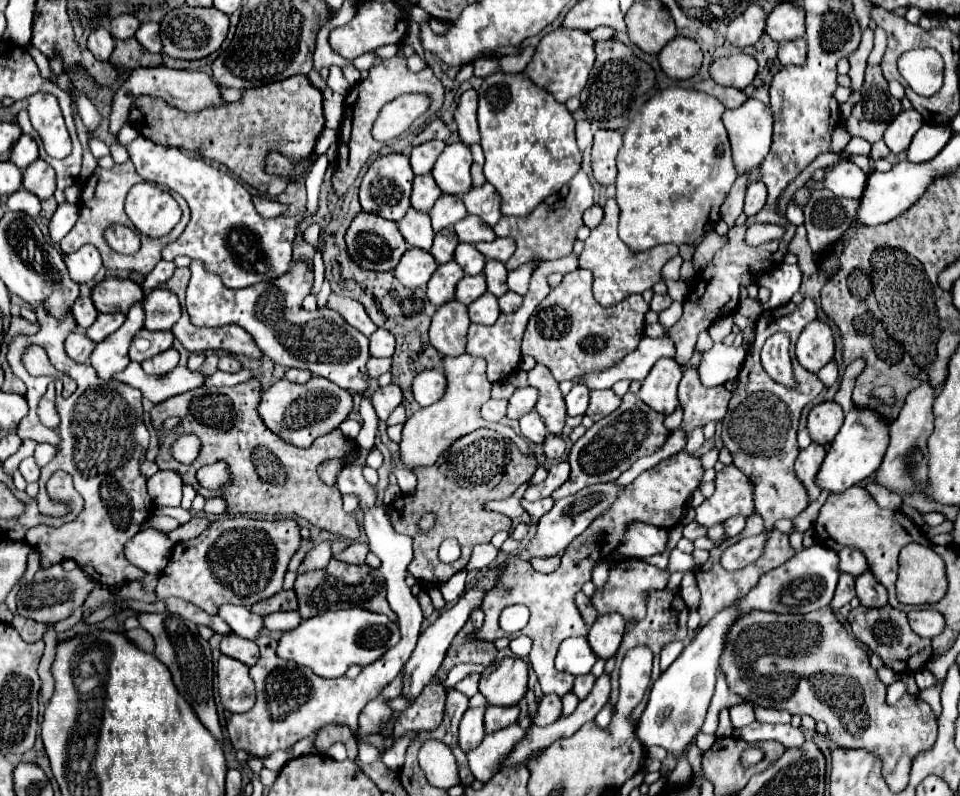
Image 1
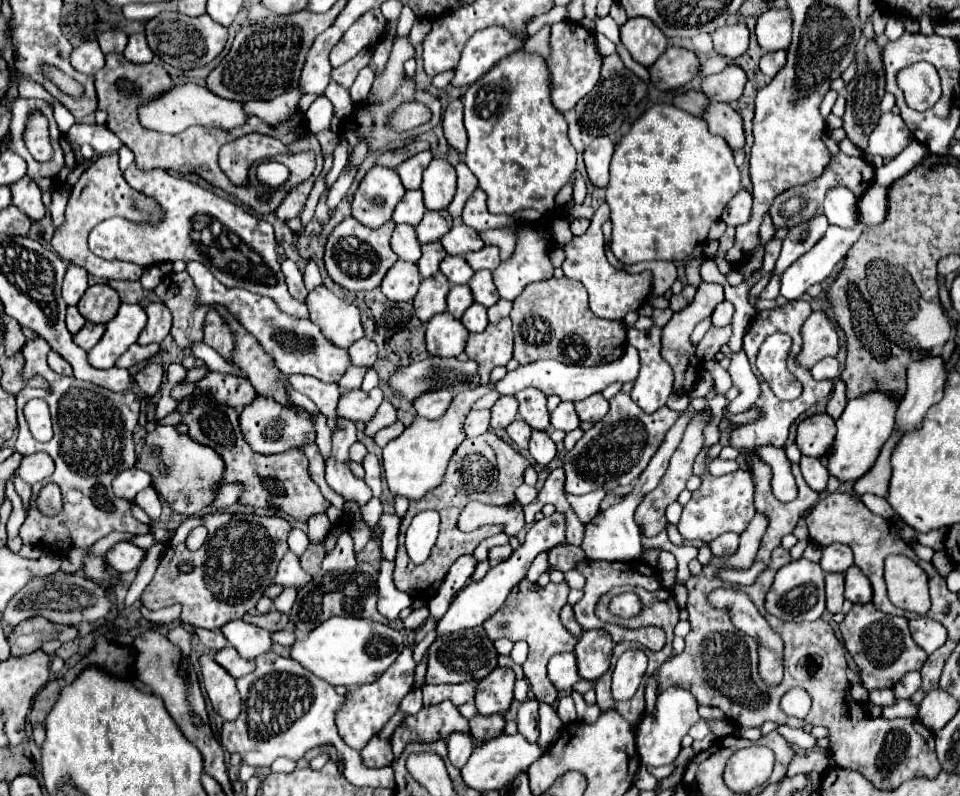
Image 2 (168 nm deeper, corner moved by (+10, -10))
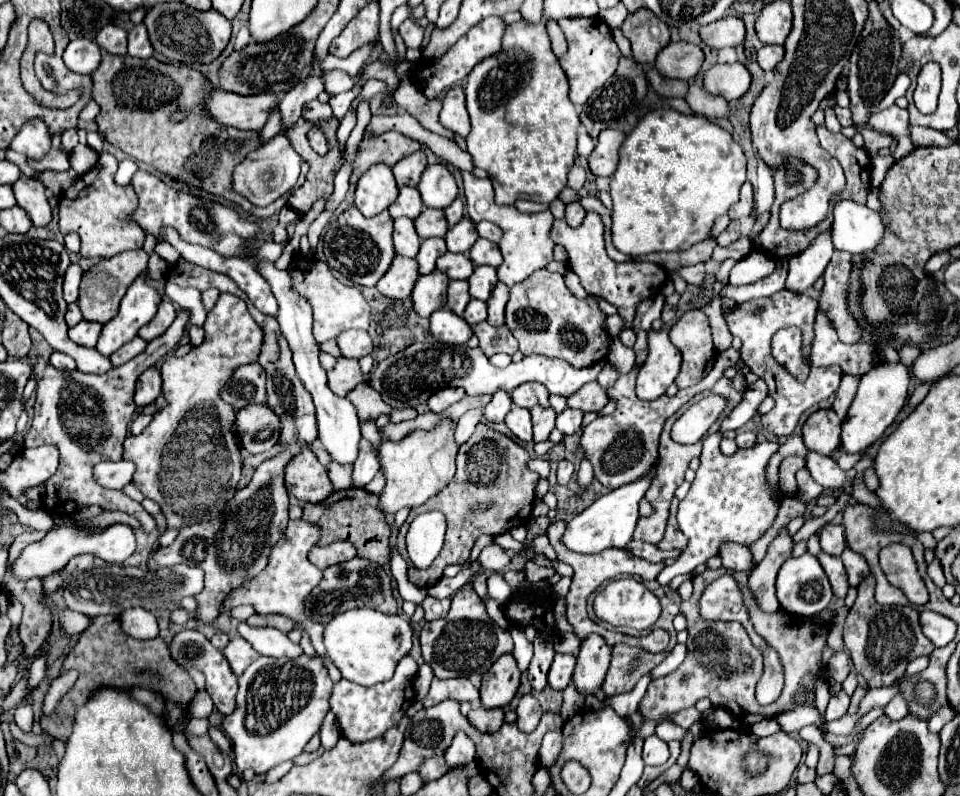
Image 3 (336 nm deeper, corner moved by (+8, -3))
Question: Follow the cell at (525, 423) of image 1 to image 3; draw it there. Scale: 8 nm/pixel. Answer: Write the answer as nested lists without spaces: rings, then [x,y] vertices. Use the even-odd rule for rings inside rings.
[[[513,406],[509,410],[509,416],[505,418],[505,424],[507,428],[523,442],[531,442],[533,438],[533,432],[531,432],[531,414],[529,410],[525,408],[519,408],[519,406]]]

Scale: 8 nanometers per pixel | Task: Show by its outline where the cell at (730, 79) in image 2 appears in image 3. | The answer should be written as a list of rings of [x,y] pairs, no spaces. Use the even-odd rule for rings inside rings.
[[[739,62],[715,64],[705,72],[705,90],[723,96],[727,102],[741,98],[751,84],[751,74]]]

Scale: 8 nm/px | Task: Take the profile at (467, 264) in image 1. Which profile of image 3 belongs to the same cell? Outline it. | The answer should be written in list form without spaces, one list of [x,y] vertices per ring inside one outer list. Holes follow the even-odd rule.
[[[443,254],[437,260],[437,270],[445,272],[451,280],[467,280],[473,274],[473,262],[467,254]]]

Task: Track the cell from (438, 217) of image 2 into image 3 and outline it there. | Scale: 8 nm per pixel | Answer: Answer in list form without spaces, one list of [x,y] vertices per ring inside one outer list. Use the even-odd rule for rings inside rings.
[[[425,208],[417,218],[415,218],[415,230],[419,238],[433,238],[433,236],[445,236],[447,232],[447,222],[443,220],[443,210],[431,210]]]

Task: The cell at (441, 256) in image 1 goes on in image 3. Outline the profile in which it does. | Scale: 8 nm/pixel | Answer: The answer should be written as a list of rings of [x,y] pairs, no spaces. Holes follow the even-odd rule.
[[[427,238],[421,242],[419,254],[415,256],[419,264],[419,274],[427,274],[435,270],[435,260],[447,252],[445,240],[443,238]]]

